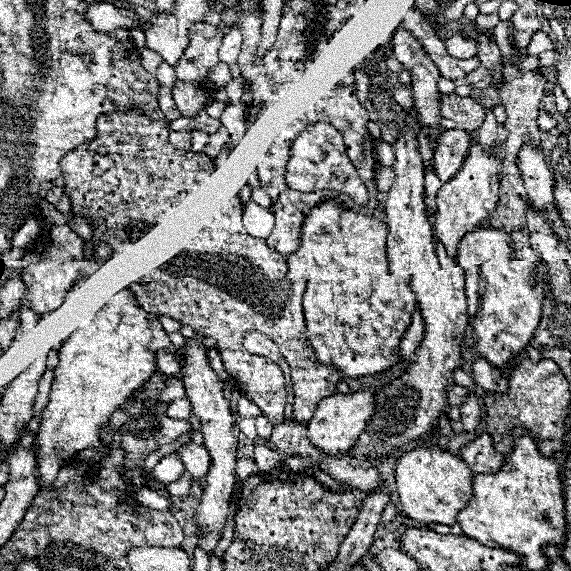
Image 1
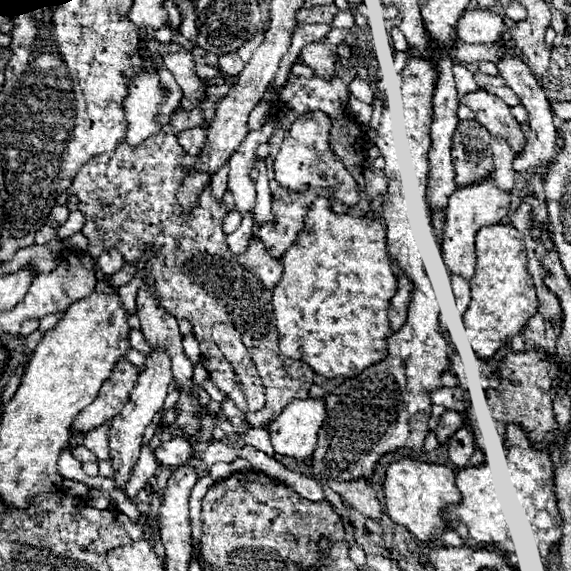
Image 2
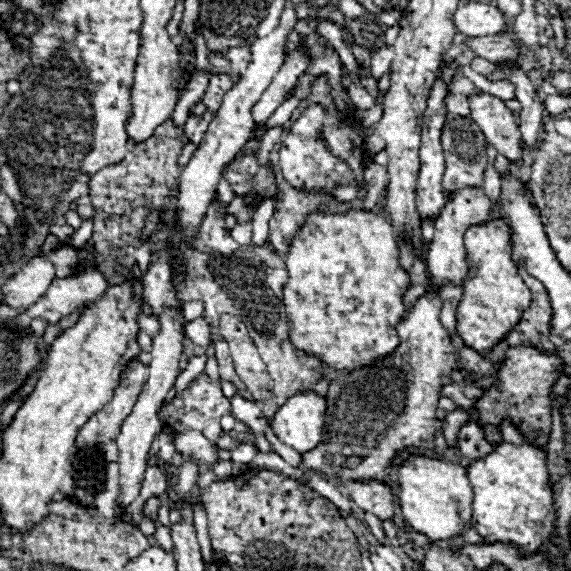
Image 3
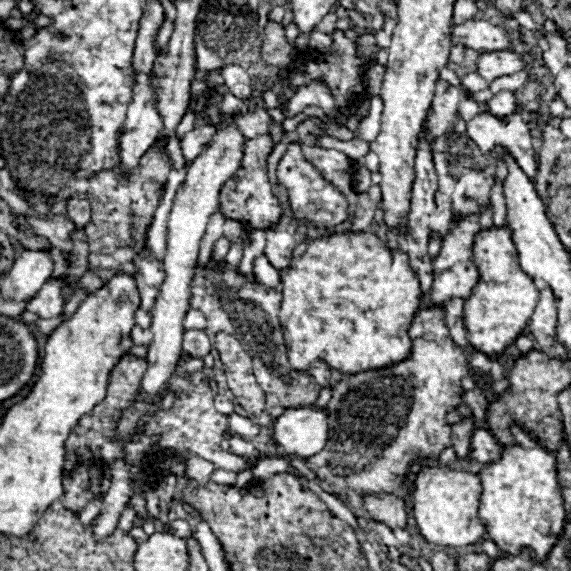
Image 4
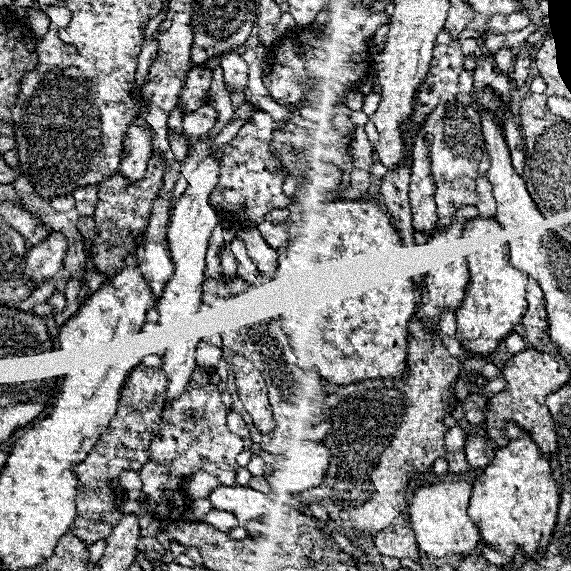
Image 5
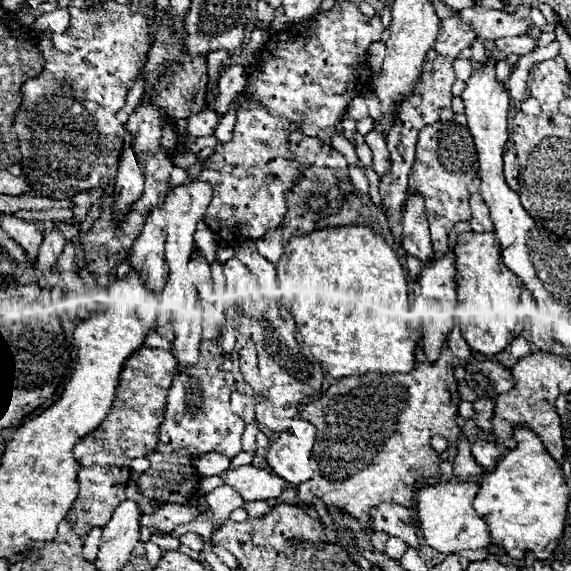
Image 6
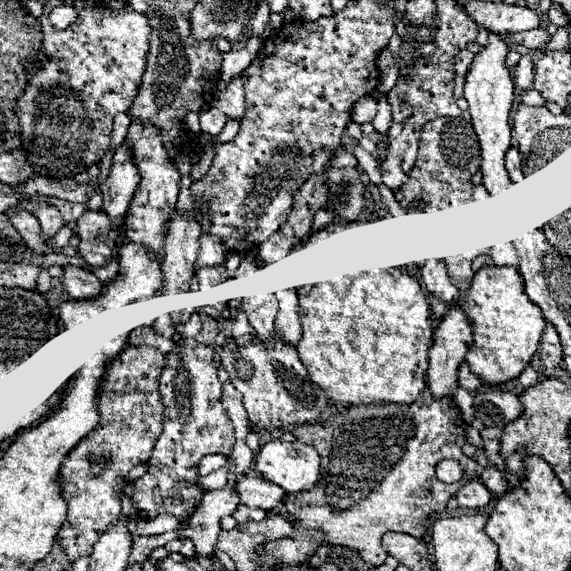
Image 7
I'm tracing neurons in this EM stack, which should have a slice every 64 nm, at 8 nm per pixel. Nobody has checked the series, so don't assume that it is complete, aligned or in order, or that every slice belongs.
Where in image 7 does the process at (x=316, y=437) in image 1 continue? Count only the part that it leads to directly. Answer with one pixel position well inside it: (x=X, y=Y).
(x=293, y=466)

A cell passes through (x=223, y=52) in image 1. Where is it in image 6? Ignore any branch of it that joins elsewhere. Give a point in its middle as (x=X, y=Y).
(x=233, y=82)

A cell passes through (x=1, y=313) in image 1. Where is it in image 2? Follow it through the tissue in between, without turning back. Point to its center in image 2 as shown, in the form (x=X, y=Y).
(x=4, y=292)

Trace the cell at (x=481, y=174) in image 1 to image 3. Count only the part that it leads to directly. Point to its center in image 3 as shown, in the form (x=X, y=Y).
(x=447, y=261)

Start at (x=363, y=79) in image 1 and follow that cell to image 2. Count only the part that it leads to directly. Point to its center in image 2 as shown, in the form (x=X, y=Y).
(x=362, y=90)

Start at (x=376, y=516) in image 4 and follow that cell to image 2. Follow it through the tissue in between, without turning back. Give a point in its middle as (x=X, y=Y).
(x=361, y=495)

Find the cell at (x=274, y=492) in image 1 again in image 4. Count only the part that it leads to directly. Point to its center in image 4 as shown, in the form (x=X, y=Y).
(x=283, y=544)

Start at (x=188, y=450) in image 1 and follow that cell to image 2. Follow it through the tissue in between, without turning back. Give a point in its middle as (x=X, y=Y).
(x=177, y=452)

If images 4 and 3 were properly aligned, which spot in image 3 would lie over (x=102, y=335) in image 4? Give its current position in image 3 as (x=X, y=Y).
(x=109, y=336)

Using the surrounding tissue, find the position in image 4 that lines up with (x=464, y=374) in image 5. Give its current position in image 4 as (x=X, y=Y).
(x=473, y=374)

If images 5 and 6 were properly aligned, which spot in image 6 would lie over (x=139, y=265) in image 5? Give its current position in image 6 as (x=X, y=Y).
(x=136, y=273)

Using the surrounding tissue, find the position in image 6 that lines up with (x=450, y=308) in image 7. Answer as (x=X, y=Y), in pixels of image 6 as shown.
(x=428, y=279)

